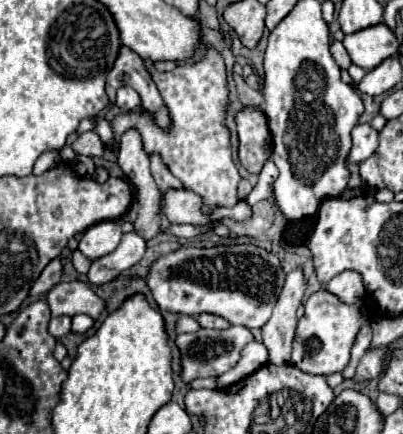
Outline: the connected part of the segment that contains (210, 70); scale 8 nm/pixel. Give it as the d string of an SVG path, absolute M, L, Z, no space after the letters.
M207 48L199 62L177 66L171 72L157 72L151 60L145 60L145 68L163 96L169 112L169 128L163 130L147 110L117 114L111 120L115 144L119 146L121 136L135 128L141 134L145 152L149 156L159 154L171 174L183 182L183 188L201 196L203 214L211 214L219 206L233 208L239 202L237 184L241 176L231 156L231 132L225 126L229 88L221 54L215 48Z

